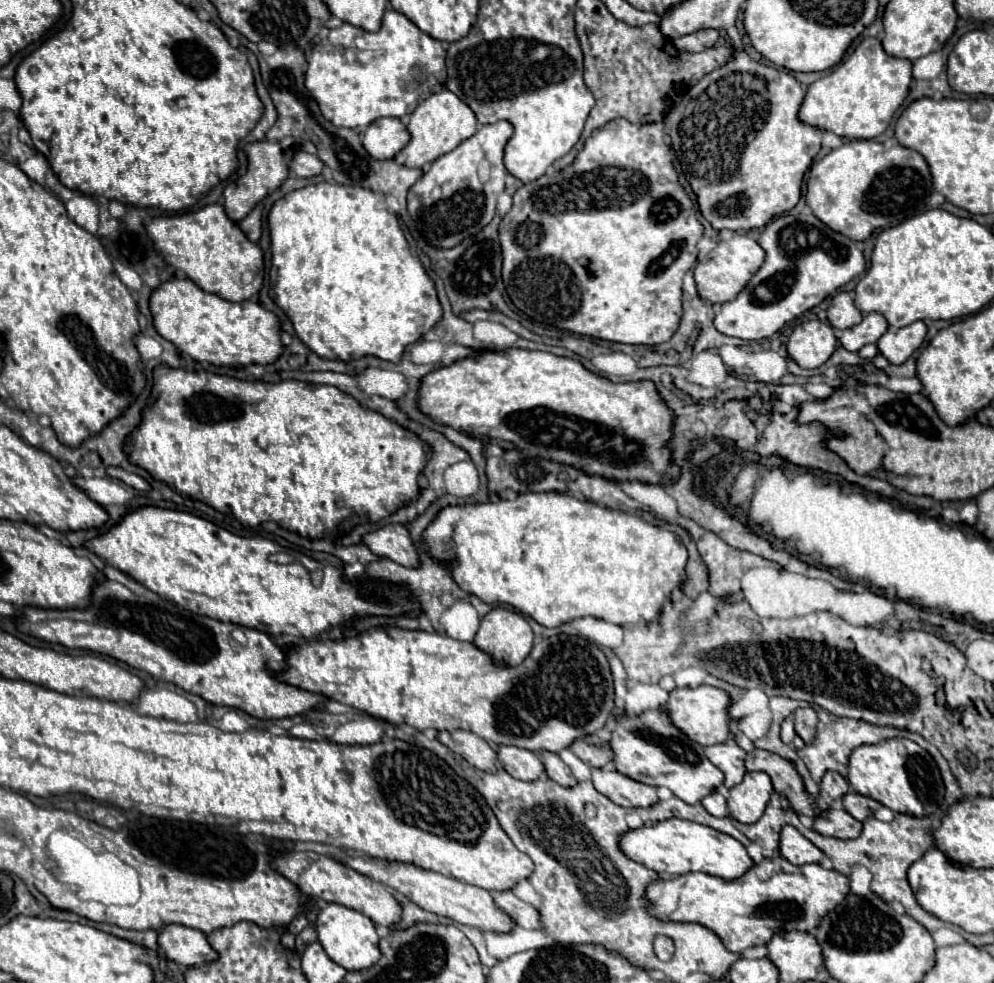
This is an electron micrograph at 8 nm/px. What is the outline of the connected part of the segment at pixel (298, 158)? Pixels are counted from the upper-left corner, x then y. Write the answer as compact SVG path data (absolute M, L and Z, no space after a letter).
M296 150L296 154L292 156L288 168L290 168L292 174L296 174L296 176L300 176L300 178L310 178L310 176L320 174L322 162L320 162L320 166L318 166L318 162L320 162L318 156L312 156L312 154L308 154L308 152Z

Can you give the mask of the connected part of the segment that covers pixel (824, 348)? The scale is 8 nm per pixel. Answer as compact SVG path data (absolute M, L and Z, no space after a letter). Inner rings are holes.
M806 320L788 338L788 354L802 368L822 366L836 350L836 336L828 322Z

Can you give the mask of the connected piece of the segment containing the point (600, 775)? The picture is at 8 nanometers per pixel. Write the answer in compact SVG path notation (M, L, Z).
M592 770L592 784L602 792L606 798L610 798L614 804L628 806L628 808L648 808L654 802L658 802L656 788L636 782L628 776L622 776L618 770Z

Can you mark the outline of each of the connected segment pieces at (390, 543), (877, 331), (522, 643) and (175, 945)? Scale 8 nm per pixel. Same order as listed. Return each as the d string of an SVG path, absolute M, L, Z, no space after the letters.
M386 524L380 530L362 536L362 542L382 558L390 558L402 566L418 566L418 554L402 524Z
M870 312L862 318L860 324L842 332L840 346L844 346L850 352L858 352L862 346L876 342L882 334L886 334L886 330L888 330L886 318L878 312Z
M494 608L482 618L474 646L502 666L518 666L530 654L532 640L532 628L522 614Z
M168 924L158 932L158 946L170 960L182 966L198 966L218 956L204 932L180 924Z

